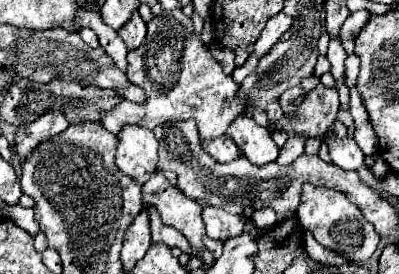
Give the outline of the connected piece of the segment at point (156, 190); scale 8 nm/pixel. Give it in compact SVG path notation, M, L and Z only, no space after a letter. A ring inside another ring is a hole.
M157 170L149 178L149 182L143 184L141 200L145 206L157 208L161 220L167 226L177 228L189 240L191 246L203 246L201 238L205 236L205 228L199 204L183 196L183 192L179 192L179 188L173 186L161 170Z

